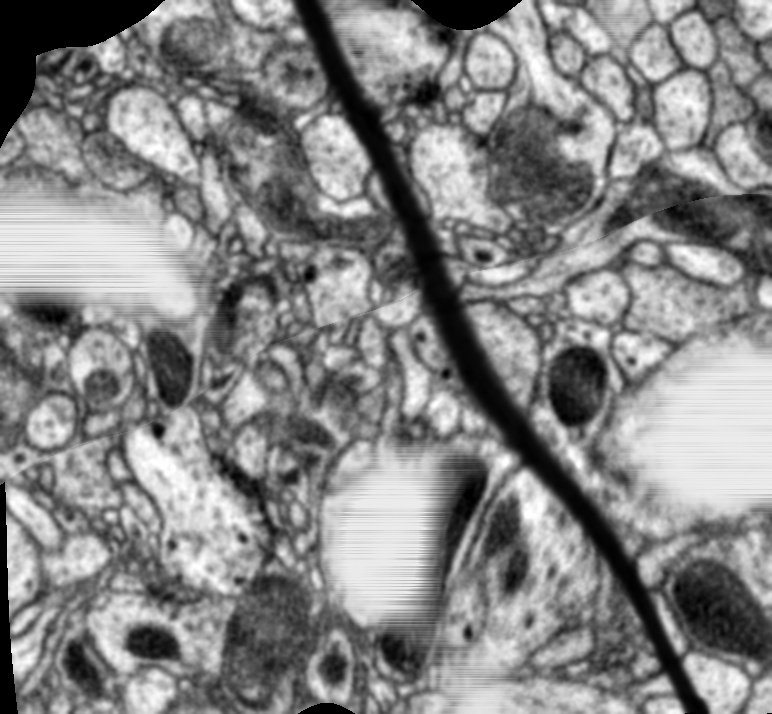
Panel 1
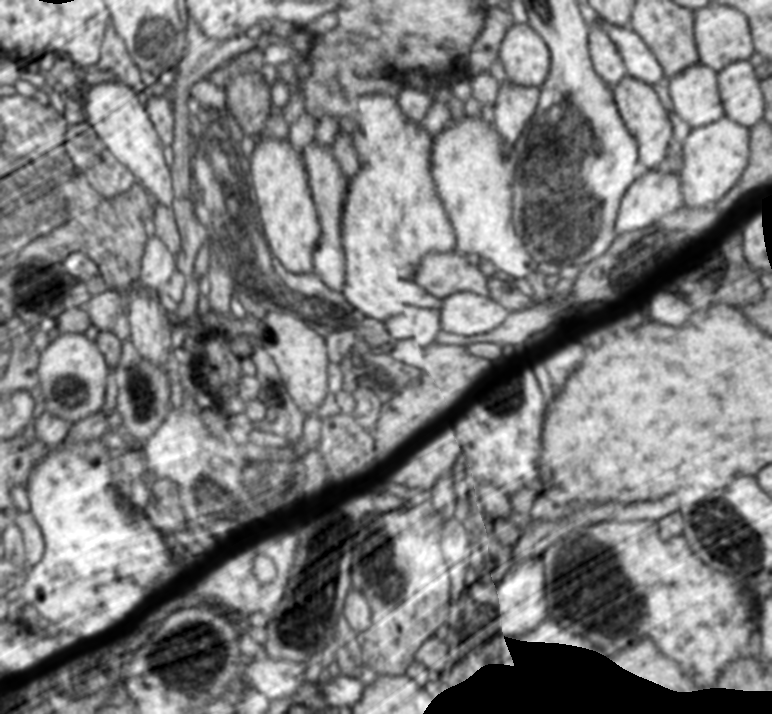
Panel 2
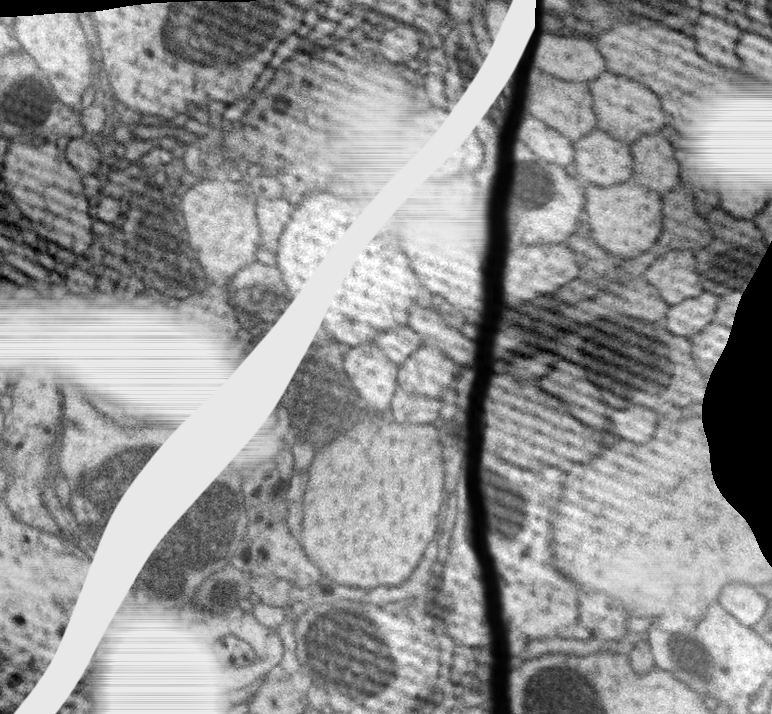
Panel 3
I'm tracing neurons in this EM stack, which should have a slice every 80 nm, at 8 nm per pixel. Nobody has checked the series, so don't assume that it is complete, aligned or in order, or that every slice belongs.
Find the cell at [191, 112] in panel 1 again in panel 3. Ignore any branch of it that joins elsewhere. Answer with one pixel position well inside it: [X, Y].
[82, 152]

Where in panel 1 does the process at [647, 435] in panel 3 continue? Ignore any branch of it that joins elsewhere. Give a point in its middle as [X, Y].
[771, 293]

